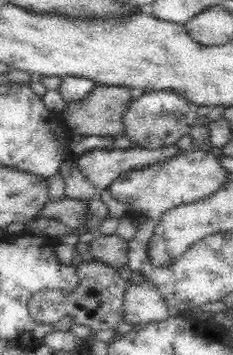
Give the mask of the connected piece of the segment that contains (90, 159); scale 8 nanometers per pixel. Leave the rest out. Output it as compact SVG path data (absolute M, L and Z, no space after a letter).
M176 144L160 149L141 149L140 147L124 151L94 149L80 155L76 159L76 166L97 189L107 189L120 173L126 173L132 169L143 169L145 166L167 161L180 153Z

